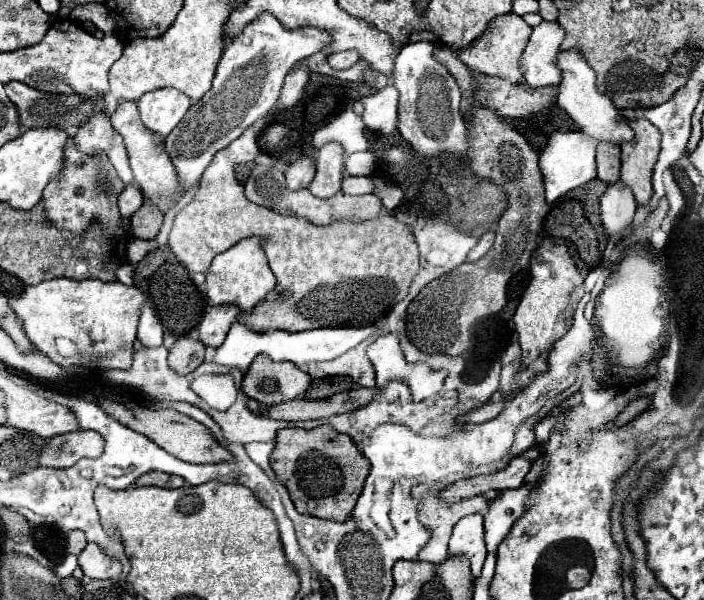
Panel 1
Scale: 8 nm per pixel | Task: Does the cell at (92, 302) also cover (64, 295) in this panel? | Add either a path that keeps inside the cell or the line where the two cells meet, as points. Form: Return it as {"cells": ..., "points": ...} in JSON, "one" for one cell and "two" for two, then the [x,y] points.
{"cells":"one","points":[[80,292]]}

